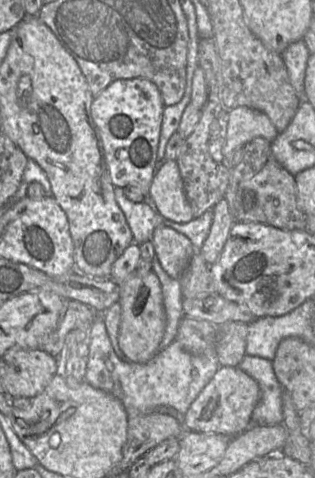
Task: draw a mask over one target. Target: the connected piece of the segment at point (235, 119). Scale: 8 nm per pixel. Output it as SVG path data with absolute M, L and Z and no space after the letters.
M239 106L229 111L225 142L222 149L224 159L221 163L230 168L230 157L235 149L256 137L262 137L272 143L279 131L269 117L258 110Z

